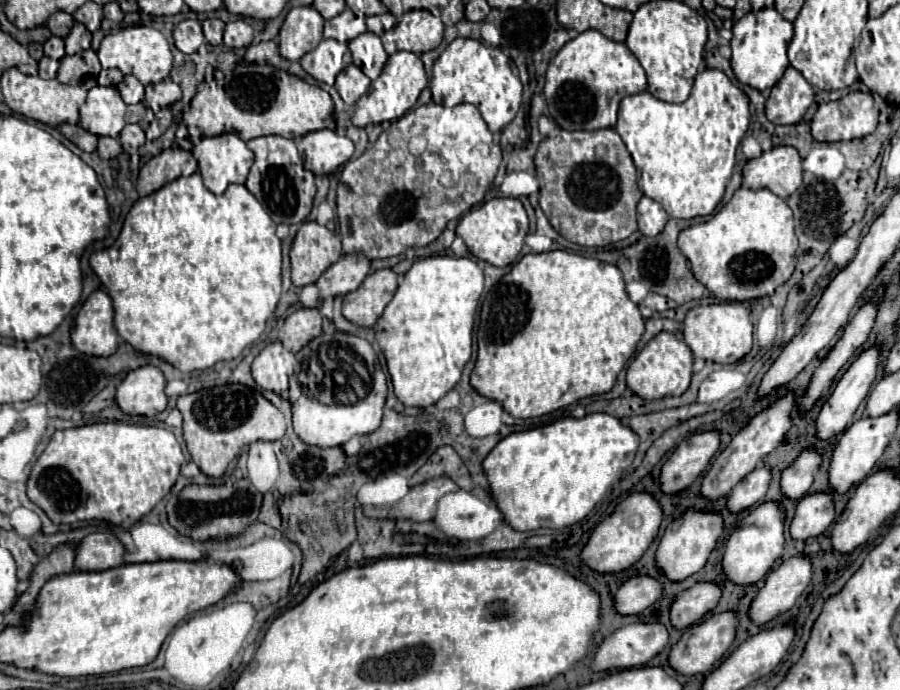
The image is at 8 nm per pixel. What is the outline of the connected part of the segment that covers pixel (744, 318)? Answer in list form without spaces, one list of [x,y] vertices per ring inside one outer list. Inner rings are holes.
[[[721,302],[709,306],[695,306],[683,320],[683,340],[691,348],[695,358],[713,360],[717,364],[739,362],[751,350],[753,326],[749,310],[741,302]]]

